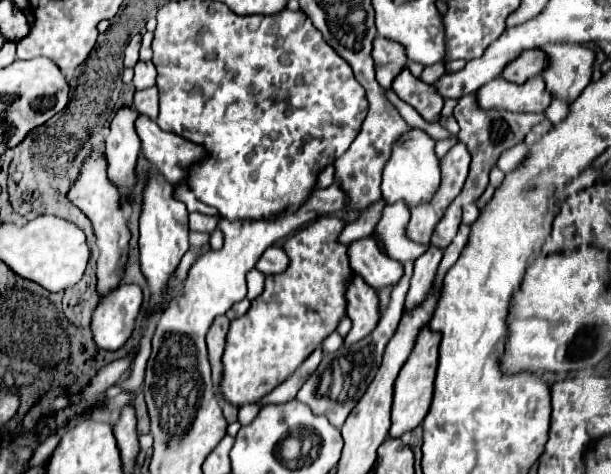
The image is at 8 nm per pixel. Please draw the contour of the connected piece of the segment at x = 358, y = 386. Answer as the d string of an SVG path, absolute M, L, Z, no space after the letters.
M404 264L403 266L403 278L395 286L389 308L385 310L385 316L381 316L381 322L377 324L377 328L369 336L365 336L365 340L359 340L353 346L341 346L337 352L325 354L323 360L321 360L321 366L313 372L313 376L301 386L301 390L297 394L297 400L307 404L313 412L331 414L331 422L337 428L343 426L345 418L351 412L351 406L355 406L359 402L359 398L365 394L367 386L371 384L371 380L373 380L373 376L375 376L375 372L381 364L383 350L385 350L387 342L391 340L391 336L393 336L393 332L399 324L399 318L401 318L401 312L403 312L403 306L405 306L405 296L407 296L407 290L409 290L409 280L411 280L411 274L413 274L413 264Z

